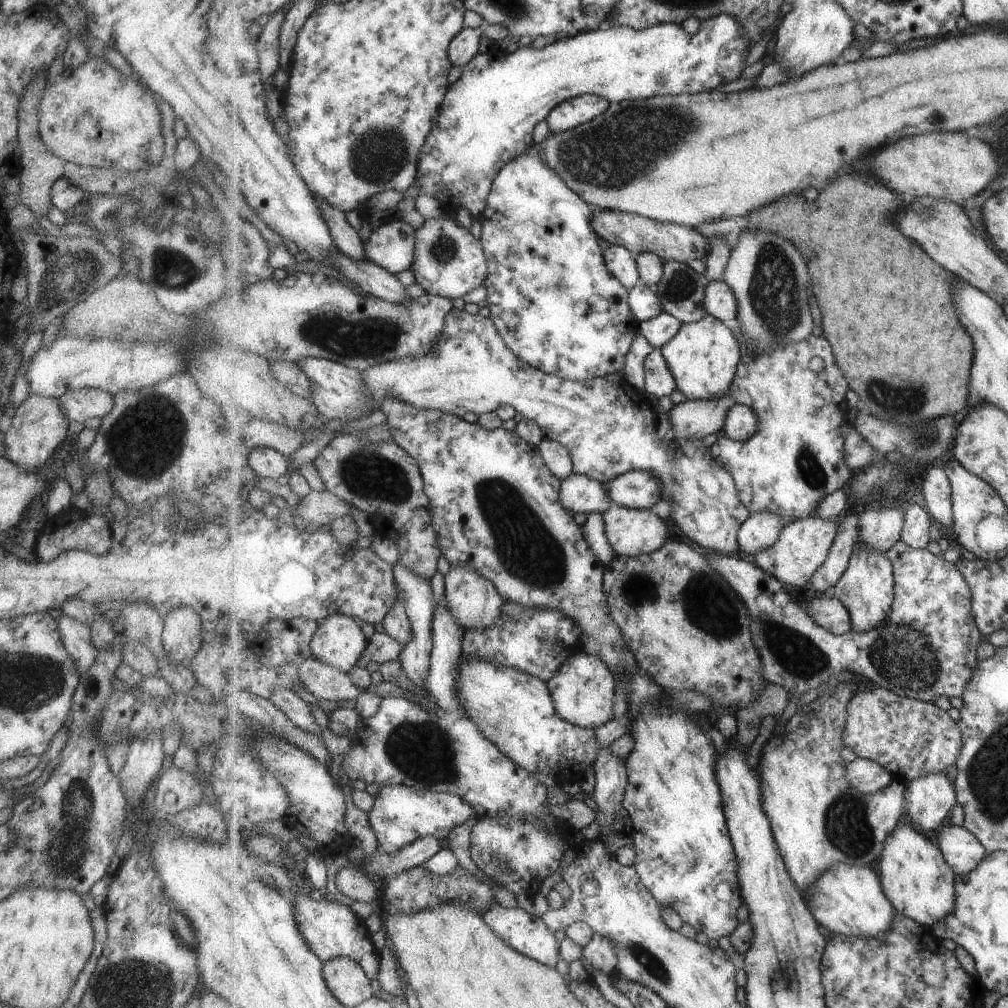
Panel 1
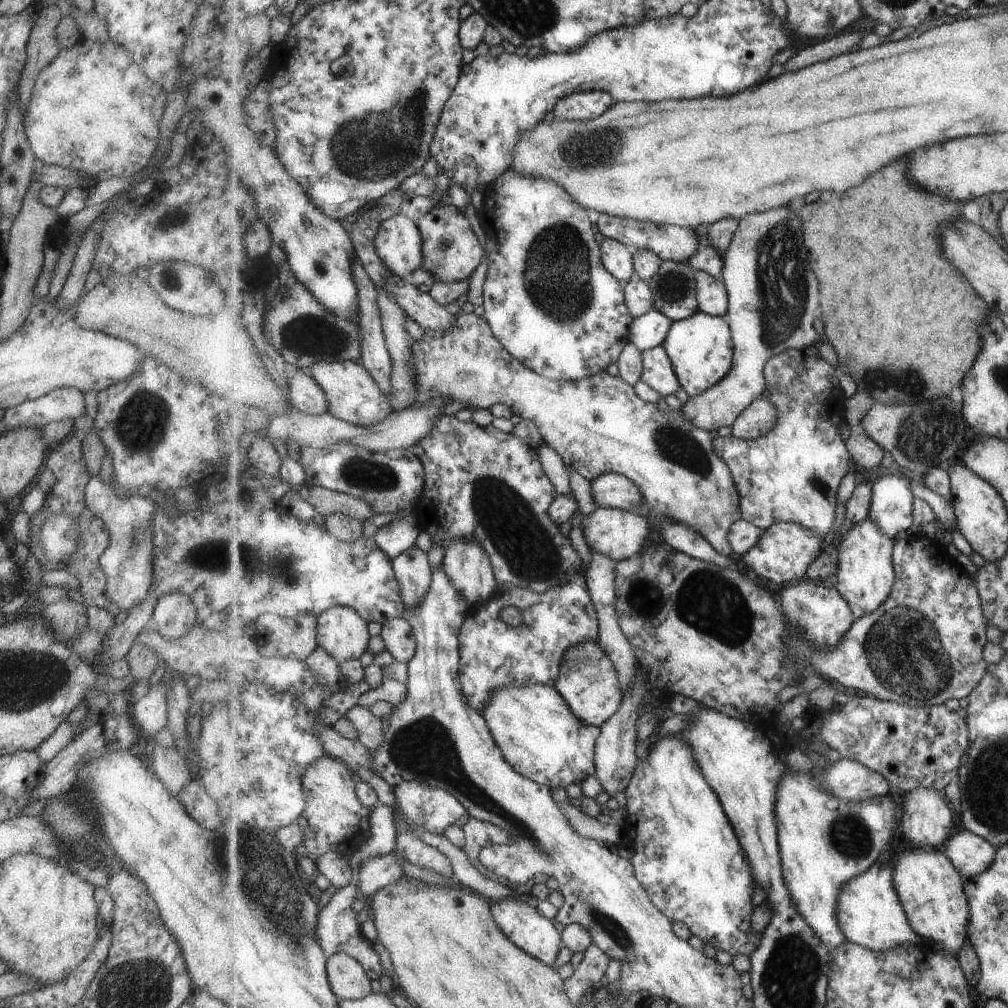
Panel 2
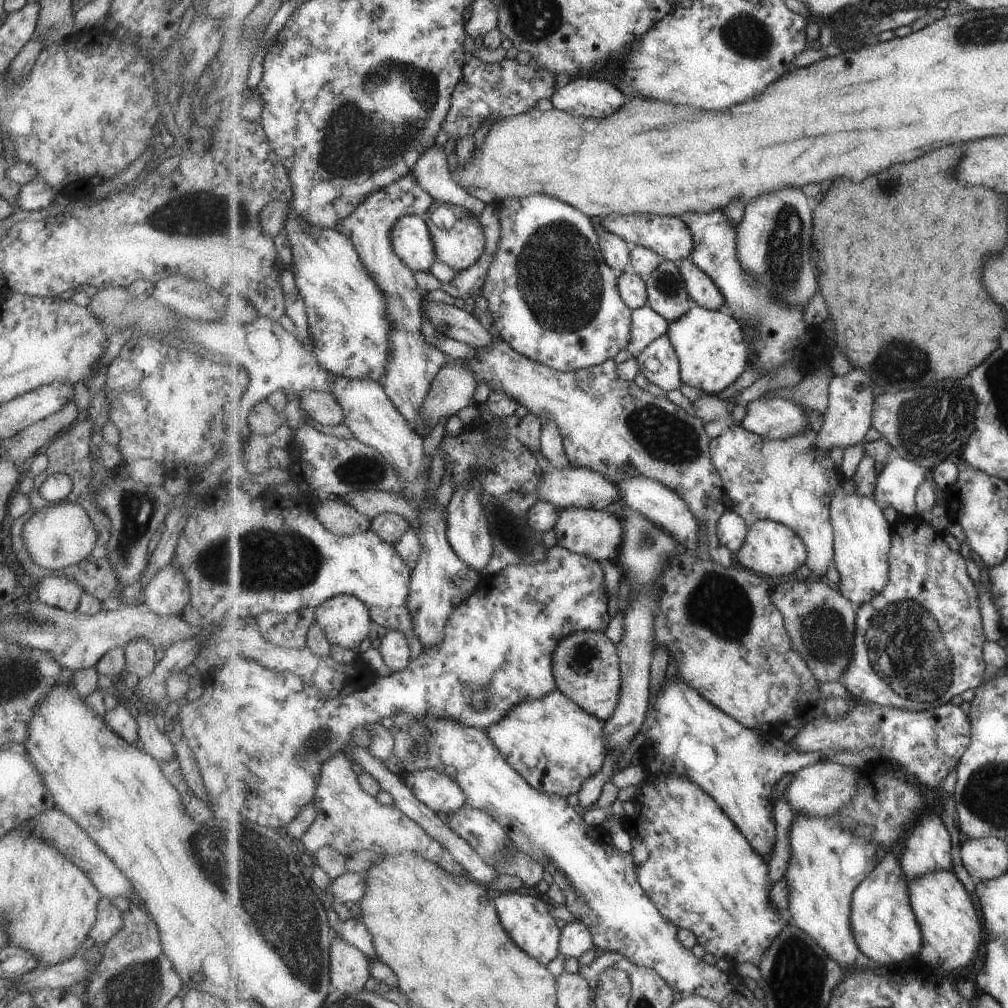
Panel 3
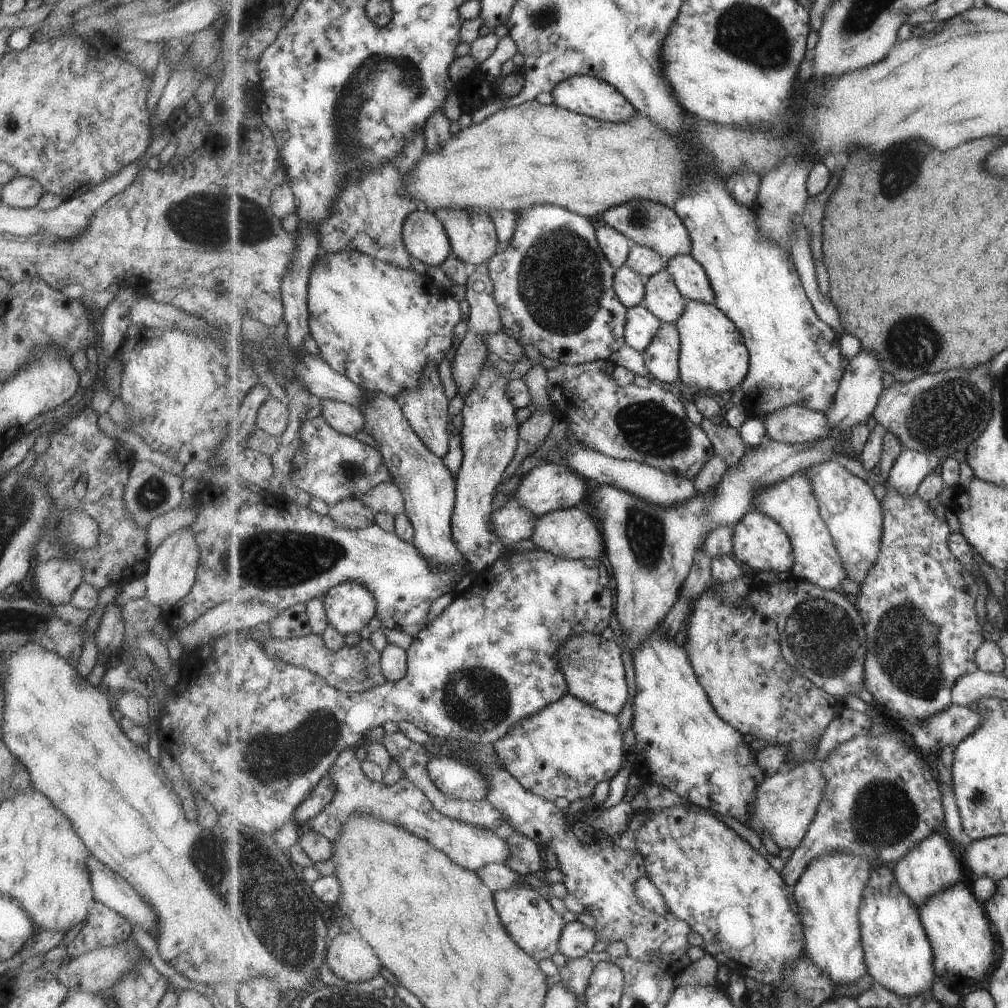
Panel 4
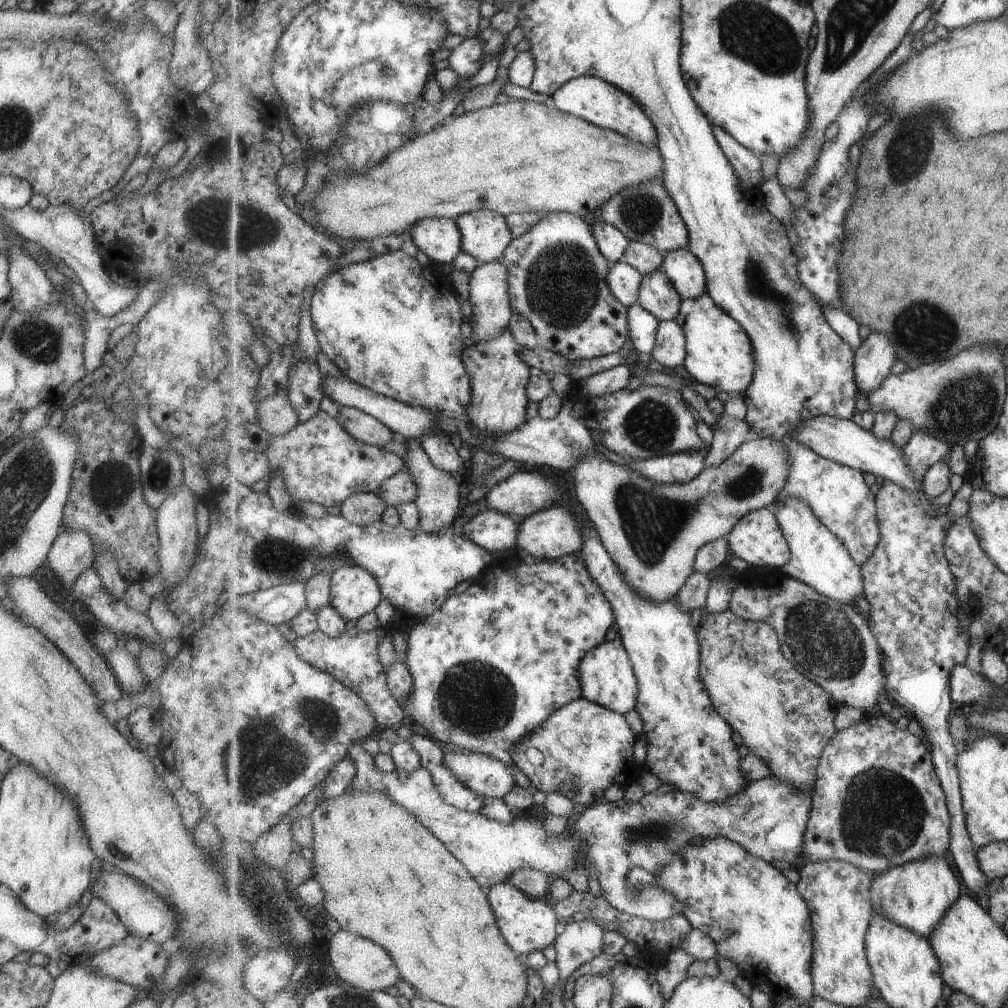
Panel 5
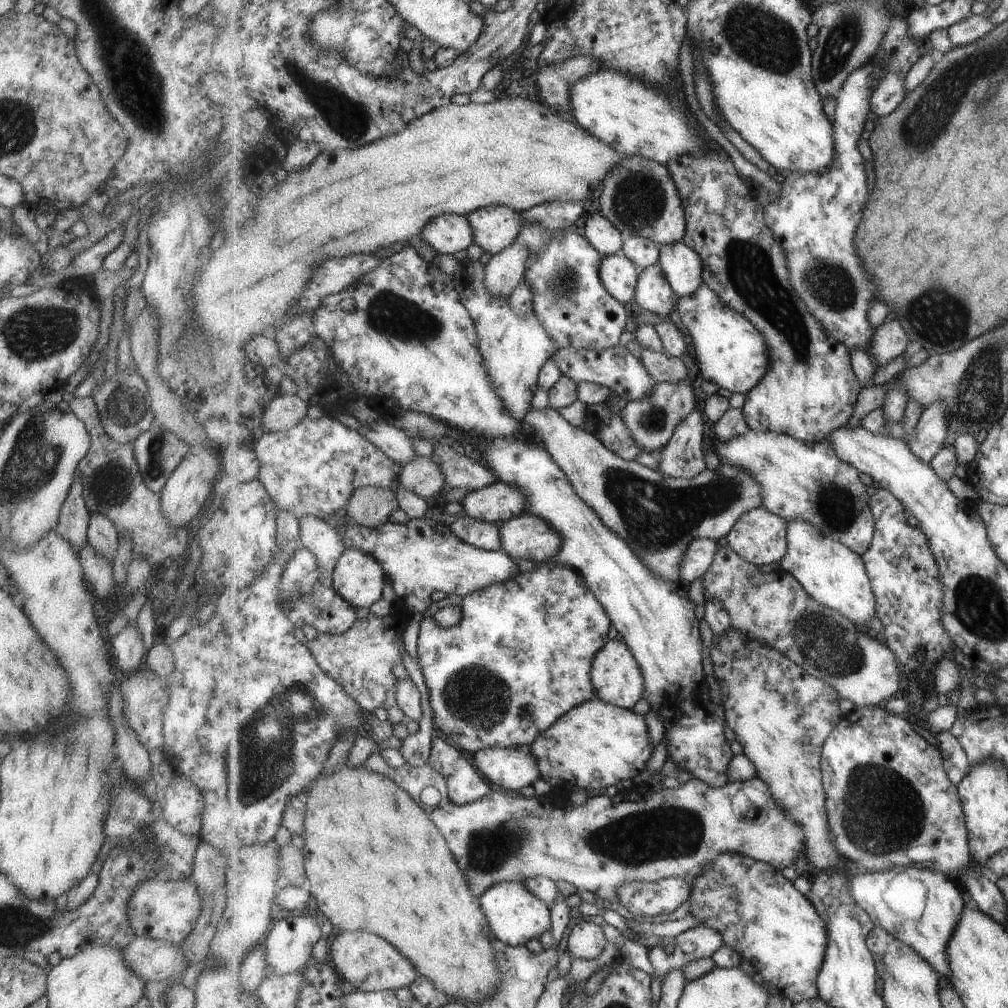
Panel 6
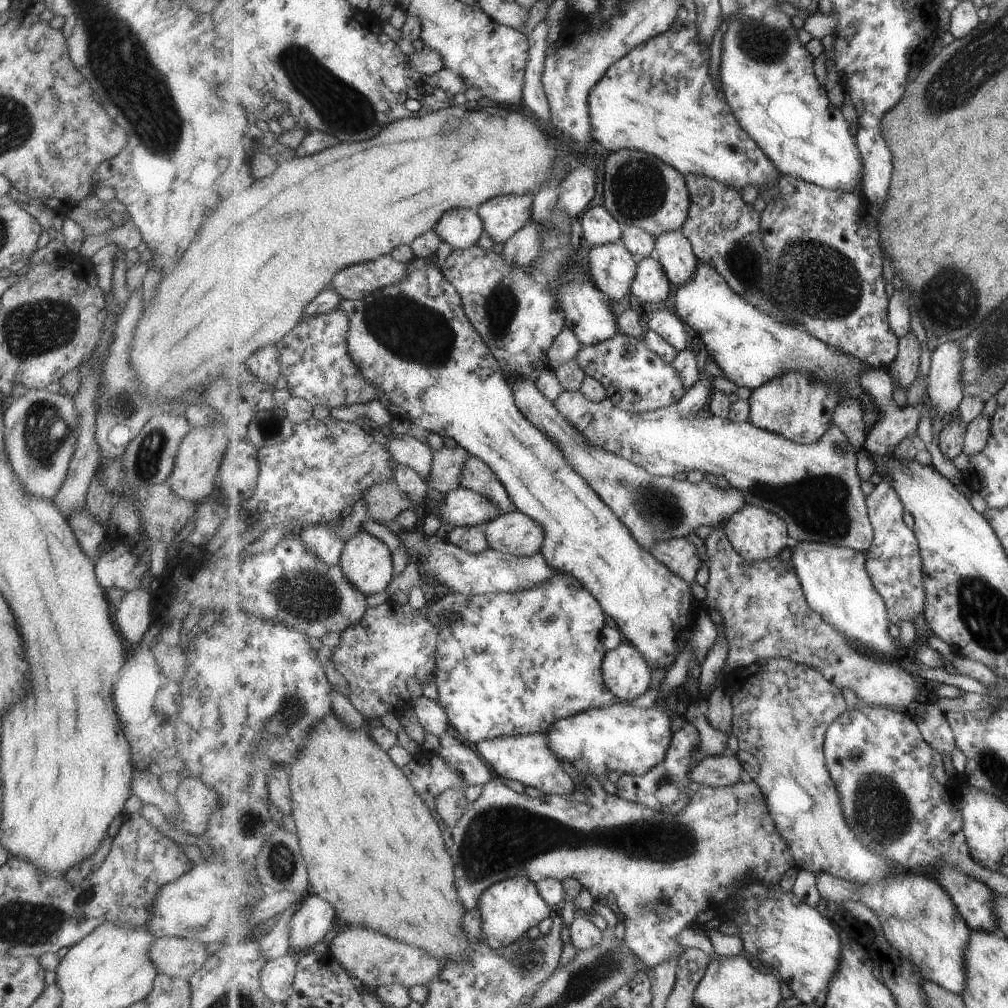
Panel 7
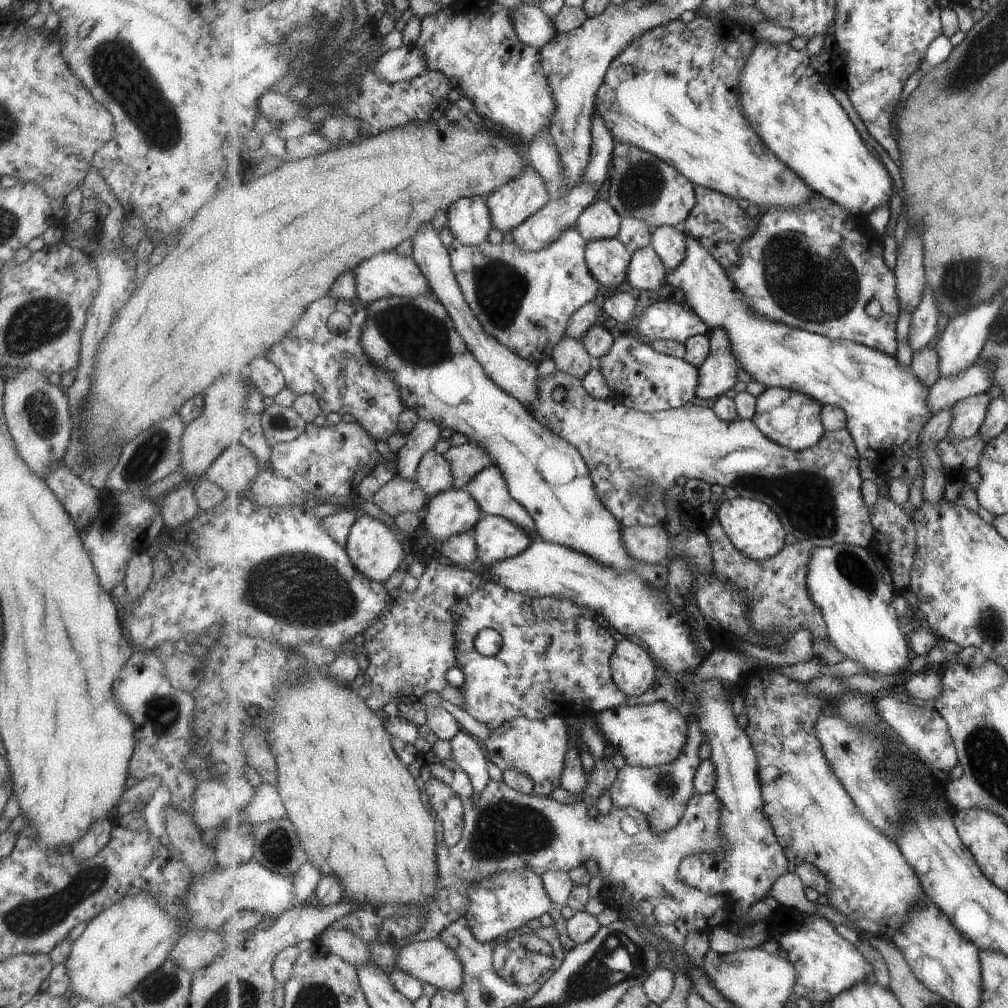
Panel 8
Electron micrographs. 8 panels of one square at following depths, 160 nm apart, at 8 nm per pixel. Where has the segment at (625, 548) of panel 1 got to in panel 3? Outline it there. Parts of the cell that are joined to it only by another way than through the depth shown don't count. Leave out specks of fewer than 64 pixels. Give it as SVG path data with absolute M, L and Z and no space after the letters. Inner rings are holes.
M573 507L561 512L557 524L553 528L557 544L593 560L616 562L624 541L625 525L617 514L603 512L599 509L582 509Z

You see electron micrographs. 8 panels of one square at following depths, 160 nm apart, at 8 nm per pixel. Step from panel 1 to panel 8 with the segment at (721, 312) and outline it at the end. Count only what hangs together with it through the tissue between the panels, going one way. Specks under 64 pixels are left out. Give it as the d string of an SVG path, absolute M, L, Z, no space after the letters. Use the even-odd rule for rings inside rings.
M668 225L653 229L651 246L660 255L667 271L677 270L687 255L685 234L679 227Z

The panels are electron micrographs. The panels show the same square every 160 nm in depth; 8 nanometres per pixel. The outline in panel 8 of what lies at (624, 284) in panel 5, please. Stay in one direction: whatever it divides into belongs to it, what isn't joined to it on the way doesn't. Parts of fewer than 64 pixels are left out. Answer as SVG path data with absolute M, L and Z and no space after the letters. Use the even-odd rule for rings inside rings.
M616 237L587 242L586 263L593 277L607 288L619 288L628 280L632 253Z

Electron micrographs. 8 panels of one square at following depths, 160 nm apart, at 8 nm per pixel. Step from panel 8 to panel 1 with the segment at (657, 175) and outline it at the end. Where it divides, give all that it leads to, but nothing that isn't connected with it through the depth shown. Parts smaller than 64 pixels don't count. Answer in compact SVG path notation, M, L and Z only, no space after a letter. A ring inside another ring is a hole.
M595 208L592 220L596 233L611 245L628 248L636 256L652 252L666 261L688 263L697 259L705 260L712 249L712 240L701 234L695 227L679 223L661 222L640 214Z

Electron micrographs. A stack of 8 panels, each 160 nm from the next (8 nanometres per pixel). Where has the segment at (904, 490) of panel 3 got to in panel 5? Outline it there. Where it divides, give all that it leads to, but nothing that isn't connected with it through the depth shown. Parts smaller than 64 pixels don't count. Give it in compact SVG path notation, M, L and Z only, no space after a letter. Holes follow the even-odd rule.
M915 431L914 437L905 445L904 452L913 474L917 474L917 478L924 478L937 462L950 457L952 450L933 435Z

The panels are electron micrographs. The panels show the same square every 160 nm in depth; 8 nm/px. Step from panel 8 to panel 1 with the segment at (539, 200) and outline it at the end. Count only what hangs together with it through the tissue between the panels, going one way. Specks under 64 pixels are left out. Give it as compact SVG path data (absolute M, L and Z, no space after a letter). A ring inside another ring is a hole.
M443 214L427 219L416 231L416 261L413 272L417 283L434 295L455 300L467 296L471 290L484 286L489 276L488 258L481 239L475 238L465 226L457 224L452 216Z

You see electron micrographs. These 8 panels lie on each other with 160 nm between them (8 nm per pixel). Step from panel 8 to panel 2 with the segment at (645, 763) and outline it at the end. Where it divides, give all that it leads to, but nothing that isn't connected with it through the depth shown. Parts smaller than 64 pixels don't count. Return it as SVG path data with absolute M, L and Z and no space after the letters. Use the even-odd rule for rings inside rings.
M528 684L504 688L493 694L487 710L483 710L483 716L497 745L503 750L505 760L526 778L555 790L580 785L587 776L596 775L596 743L600 739L601 727L580 720L556 687Z

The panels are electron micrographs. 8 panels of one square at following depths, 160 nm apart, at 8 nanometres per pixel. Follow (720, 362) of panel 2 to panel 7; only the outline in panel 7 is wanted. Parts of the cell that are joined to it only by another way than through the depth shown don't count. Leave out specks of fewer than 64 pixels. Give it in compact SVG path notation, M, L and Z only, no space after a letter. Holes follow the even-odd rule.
M699 261L693 278L685 286L678 287L675 299L678 316L698 333L706 345L709 359L721 367L726 378L737 386L755 391L783 374L807 372L821 382L828 382L843 396L843 400L859 400L863 404L867 434L881 418L881 410L873 396L861 386L863 370L869 366L864 359L838 350L796 325L779 322L771 314L753 306L745 296L733 290L727 278L713 264Z

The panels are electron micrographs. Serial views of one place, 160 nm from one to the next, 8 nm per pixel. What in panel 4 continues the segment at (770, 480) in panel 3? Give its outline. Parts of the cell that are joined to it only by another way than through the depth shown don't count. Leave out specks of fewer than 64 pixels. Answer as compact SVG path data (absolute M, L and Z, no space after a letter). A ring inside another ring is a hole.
M703 417L703 421L701 422L702 427L705 429L705 432L709 435L709 438L712 440L714 450L716 451L716 454L719 456L722 456L723 459L726 460L727 466L728 467L734 467L737 466L738 464L741 464L742 459L744 456L752 450L752 448L757 448L757 447L752 447L741 438L741 431L737 427L731 426L725 422L722 421L720 425L713 424L713 420L707 417ZM805 471L784 478L768 489L761 489L760 493L756 494L756 500L752 502L750 511L753 510L768 514L781 523L789 538L792 538L796 561L791 571L795 578L808 580L827 590L837 589L837 586L848 578L836 539L833 538L828 523L820 513L820 502Z

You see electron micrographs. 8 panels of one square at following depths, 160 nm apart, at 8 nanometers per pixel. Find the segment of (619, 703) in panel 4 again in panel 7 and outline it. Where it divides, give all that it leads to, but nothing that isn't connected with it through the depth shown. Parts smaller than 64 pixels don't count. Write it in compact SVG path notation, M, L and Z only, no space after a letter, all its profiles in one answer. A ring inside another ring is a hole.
M621 642L617 648L606 653L604 680L621 700L643 701L653 680L651 671L647 658L632 643Z

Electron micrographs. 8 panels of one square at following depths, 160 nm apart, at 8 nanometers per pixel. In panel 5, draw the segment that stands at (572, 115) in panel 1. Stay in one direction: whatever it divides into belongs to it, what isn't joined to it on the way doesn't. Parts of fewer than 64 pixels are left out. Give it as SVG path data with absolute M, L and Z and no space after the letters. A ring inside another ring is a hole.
M584 75L561 86L561 89L557 90L557 93L551 98L556 109L579 116L579 118L607 128L607 130L619 132L635 142L639 141L641 144L645 144L645 146L655 144L659 147L660 135L657 134L656 124L649 118L648 112L631 94L614 86L611 82L606 82L595 76Z

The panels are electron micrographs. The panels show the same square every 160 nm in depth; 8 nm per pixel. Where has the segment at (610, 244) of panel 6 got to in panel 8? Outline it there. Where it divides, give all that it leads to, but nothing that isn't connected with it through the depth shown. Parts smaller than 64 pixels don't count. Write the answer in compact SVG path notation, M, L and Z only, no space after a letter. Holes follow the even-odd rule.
M597 200L581 212L576 226L589 242L617 237L620 234L621 222L621 214L610 200Z

